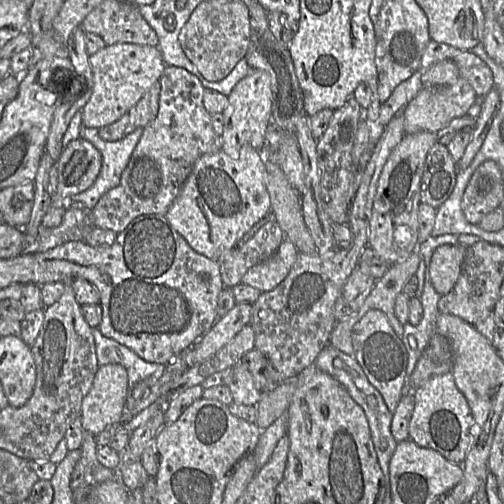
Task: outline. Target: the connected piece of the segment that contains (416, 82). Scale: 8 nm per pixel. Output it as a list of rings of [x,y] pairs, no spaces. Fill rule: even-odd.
[[[419,69],[409,79],[401,82],[392,92],[391,96],[381,104],[380,120],[386,127],[395,114],[402,110],[420,92],[422,87],[422,72]]]

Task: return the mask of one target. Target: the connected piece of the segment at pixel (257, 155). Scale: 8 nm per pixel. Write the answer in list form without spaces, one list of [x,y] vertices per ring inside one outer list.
[[[249,144],[243,145],[237,156],[229,156],[222,150],[215,153],[208,153],[201,156],[195,163],[193,170],[182,186],[179,194],[173,201],[172,205],[165,214],[166,219],[169,221],[171,226],[187,241],[189,246],[197,253],[206,256],[209,259],[218,261],[218,258],[225,251],[235,247],[241,238],[264,216],[271,211],[270,196],[266,187],[266,161],[260,150],[253,148]]]

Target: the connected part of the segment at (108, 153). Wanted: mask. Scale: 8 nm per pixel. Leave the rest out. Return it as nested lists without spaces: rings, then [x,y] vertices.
[[[80,126],[79,135],[89,141],[100,152],[101,170],[94,183],[85,191],[73,195],[70,200],[80,202],[88,212],[94,208],[99,199],[110,189],[116,187],[129,159],[142,135],[143,128],[117,141],[105,141],[99,136],[97,128]]]

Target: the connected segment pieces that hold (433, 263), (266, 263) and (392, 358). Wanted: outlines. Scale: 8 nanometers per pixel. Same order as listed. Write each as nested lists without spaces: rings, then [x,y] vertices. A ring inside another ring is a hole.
[[[462,244],[438,246],[430,260],[429,276],[440,295],[449,293],[460,275],[467,247]]]
[[[284,240],[272,256],[250,268],[243,276],[241,283],[261,292],[273,290],[286,278],[298,253],[293,243]]]
[[[381,310],[368,311],[352,329],[353,357],[363,370],[368,381],[379,391],[392,413],[406,392],[408,354],[400,337],[394,332],[386,315]]]

